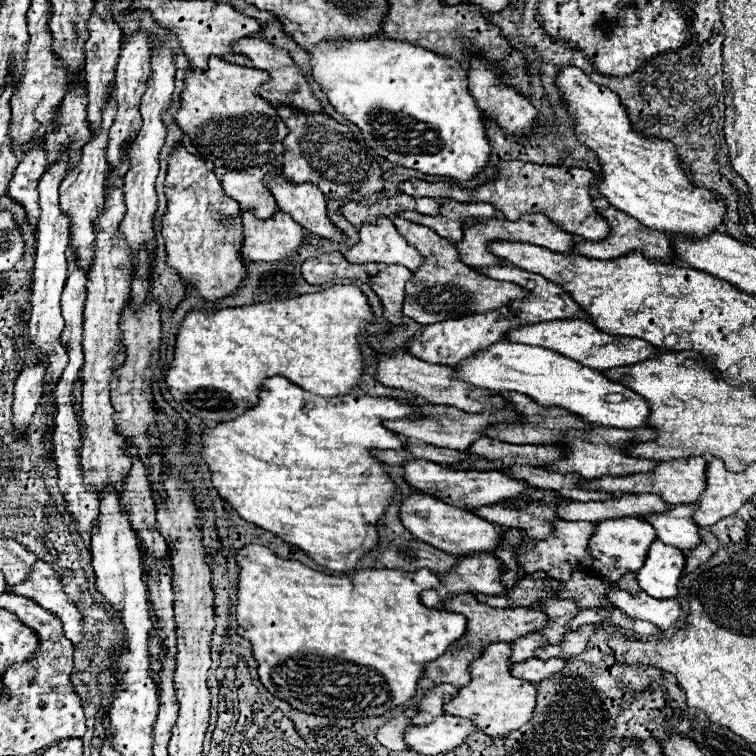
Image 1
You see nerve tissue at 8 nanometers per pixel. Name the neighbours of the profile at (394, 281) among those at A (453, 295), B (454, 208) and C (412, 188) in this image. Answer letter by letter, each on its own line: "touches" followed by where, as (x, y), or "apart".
A: touches (404, 294)
B: apart
C: apart

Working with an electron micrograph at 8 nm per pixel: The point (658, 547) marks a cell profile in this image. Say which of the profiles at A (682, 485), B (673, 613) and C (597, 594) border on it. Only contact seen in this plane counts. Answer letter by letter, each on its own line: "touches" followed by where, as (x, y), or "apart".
A: apart
B: touches (655, 597)
C: apart

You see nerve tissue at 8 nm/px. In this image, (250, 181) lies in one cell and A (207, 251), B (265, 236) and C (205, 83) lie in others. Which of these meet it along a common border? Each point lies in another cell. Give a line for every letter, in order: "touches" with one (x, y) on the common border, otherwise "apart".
A: touches (229, 195)
B: touches (258, 216)
C: touches (251, 167)

